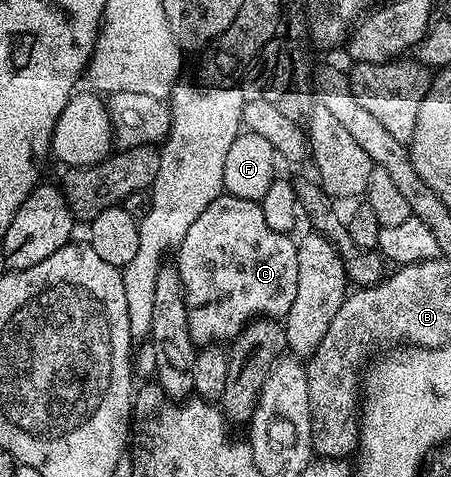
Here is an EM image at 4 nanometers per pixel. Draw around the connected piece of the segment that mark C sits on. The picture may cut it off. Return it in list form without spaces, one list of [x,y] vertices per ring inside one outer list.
[[[226,193],[221,194],[217,199],[211,201],[207,205],[207,209],[200,213],[199,217],[192,222],[180,246],[176,248],[175,254],[177,254],[175,266],[181,274],[181,280],[183,281],[183,293],[185,294],[185,304],[187,305],[187,325],[191,329],[191,337],[194,344],[228,344],[253,319],[268,317],[280,320],[291,309],[291,304],[295,302],[295,293],[299,289],[299,257],[297,256],[297,245],[294,236],[283,231],[271,229],[271,225],[267,225],[267,217],[263,217],[263,209],[260,202],[244,200],[242,197],[231,196]]]

